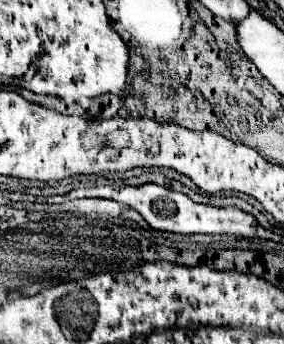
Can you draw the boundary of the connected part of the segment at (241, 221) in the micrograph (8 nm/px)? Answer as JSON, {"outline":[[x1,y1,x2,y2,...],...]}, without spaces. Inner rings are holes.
{"outline":[[148,183,142,187,122,187,122,189,114,189,114,187,90,187,90,189,76,189,68,195,62,195,62,199,80,199,80,197,102,197,102,199,112,199,118,201,126,207,136,209,140,215,145,218,152,229,158,231,170,231,170,233,234,233,234,235,244,235,248,237,248,231,254,233,258,223,252,215,236,209,236,207,210,207,210,205,200,205,194,203,190,197,186,197,184,193,176,193,170,191,166,187]]}

